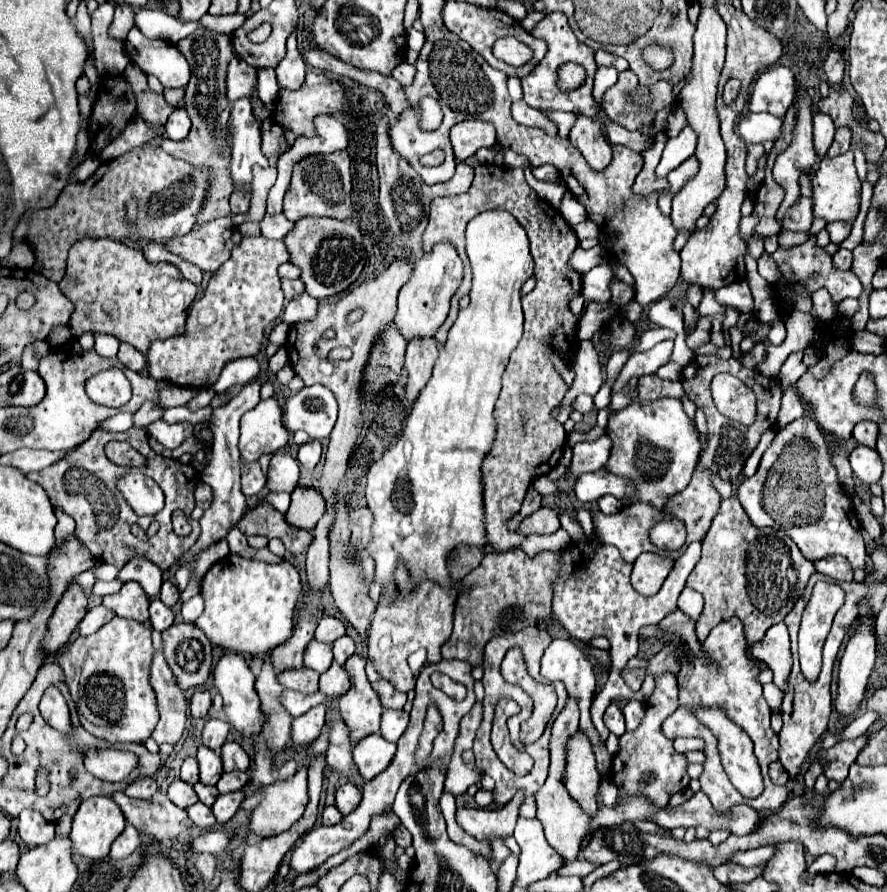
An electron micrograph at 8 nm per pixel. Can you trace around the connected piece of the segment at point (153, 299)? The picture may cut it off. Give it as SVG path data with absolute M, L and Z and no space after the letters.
M82 239L68 255L60 291L74 303L70 319L72 337L84 333L114 335L146 353L156 339L184 333L186 311L196 297L196 285L188 283L172 263L150 265L142 251L110 239Z

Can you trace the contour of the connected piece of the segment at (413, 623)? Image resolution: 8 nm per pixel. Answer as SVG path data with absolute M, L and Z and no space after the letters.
M404 565L396 569L396 581L400 583L402 593L398 597L380 599L368 633L368 657L374 661L380 679L390 681L396 691L408 693L410 689L414 689L414 673L406 661L410 653L426 649L426 663L442 661L440 647L452 635L452 613L456 605L456 593L432 581L424 581L416 591L408 591L408 571Z

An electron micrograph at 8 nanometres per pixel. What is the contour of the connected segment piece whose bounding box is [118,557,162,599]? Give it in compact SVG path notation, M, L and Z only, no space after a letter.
M134 557L132 561L128 561L120 573L118 573L118 579L122 583L128 583L128 581L136 581L140 583L140 587L144 589L144 593L154 599L158 593L160 593L160 585L162 585L162 571L150 563L146 557Z

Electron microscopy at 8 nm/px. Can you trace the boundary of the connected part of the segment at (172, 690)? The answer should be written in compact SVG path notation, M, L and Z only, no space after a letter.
M162 653L154 655L150 683L156 691L158 711L160 711L160 721L152 733L152 739L158 745L162 743L174 745L184 733L188 705L186 705L186 695L184 691L180 691L180 687L176 687L176 677L172 675L172 669L168 667Z

